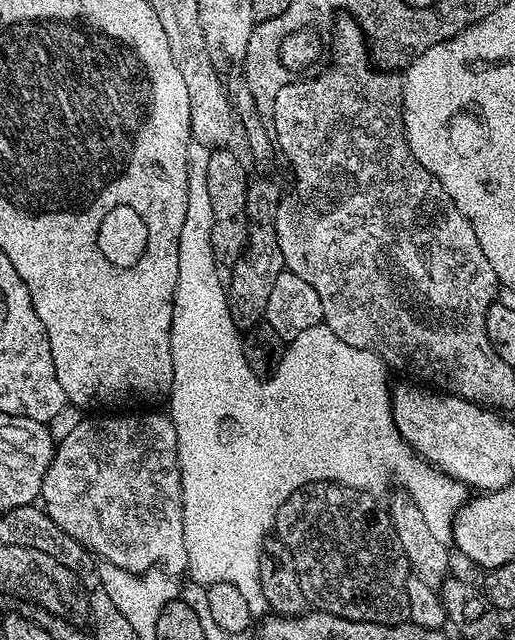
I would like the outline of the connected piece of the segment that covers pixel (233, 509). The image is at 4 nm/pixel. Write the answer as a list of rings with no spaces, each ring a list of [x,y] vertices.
[[[192,141],[186,152],[186,220],[182,220],[182,236],[178,236],[178,284],[174,292],[174,312],[172,313],[172,327],[170,328],[170,352],[174,364],[174,384],[170,395],[170,417],[174,424],[174,432],[178,436],[178,464],[180,465],[180,479],[182,480],[182,504],[184,505],[184,543],[186,544],[186,556],[188,557],[187,575],[192,576],[191,581],[195,585],[205,588],[225,582],[234,584],[254,616],[260,616],[268,610],[268,601],[262,596],[260,587],[260,555],[264,553],[264,544],[274,526],[274,515],[294,493],[299,486],[308,482],[338,482],[343,485],[362,490],[366,494],[380,496],[380,493],[391,484],[392,480],[401,482],[403,489],[414,504],[426,516],[426,524],[430,524],[433,530],[440,532],[451,527],[452,519],[456,517],[461,506],[470,497],[469,487],[449,474],[443,474],[439,468],[429,466],[423,458],[417,456],[407,440],[398,432],[392,415],[392,391],[388,374],[390,367],[374,352],[364,350],[361,346],[353,346],[351,342],[342,340],[329,326],[319,325],[314,328],[306,328],[306,332],[298,332],[298,336],[291,339],[285,345],[284,354],[280,363],[268,377],[255,374],[246,364],[242,353],[241,343],[238,341],[238,331],[235,322],[230,316],[230,308],[226,301],[226,282],[220,279],[221,267],[214,256],[214,248],[210,248],[210,228],[214,224],[214,211],[210,201],[210,192],[206,189],[206,174],[212,155],[211,147]]]

